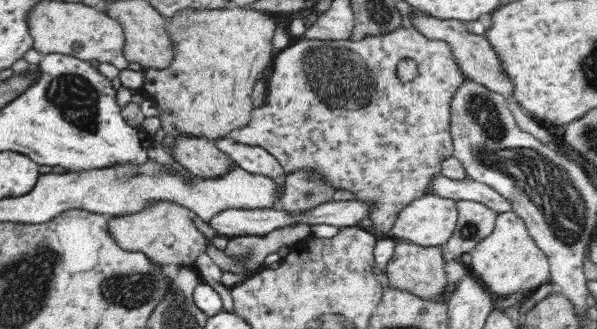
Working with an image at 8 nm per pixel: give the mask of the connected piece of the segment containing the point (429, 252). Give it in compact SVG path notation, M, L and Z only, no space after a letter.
M403 241L396 244L390 262L385 264L383 273L379 274L380 284L383 288L395 288L395 290L405 291L421 298L425 301L438 301L443 297L448 297L447 286L449 279L444 268L445 260L439 247L419 246L410 241Z

